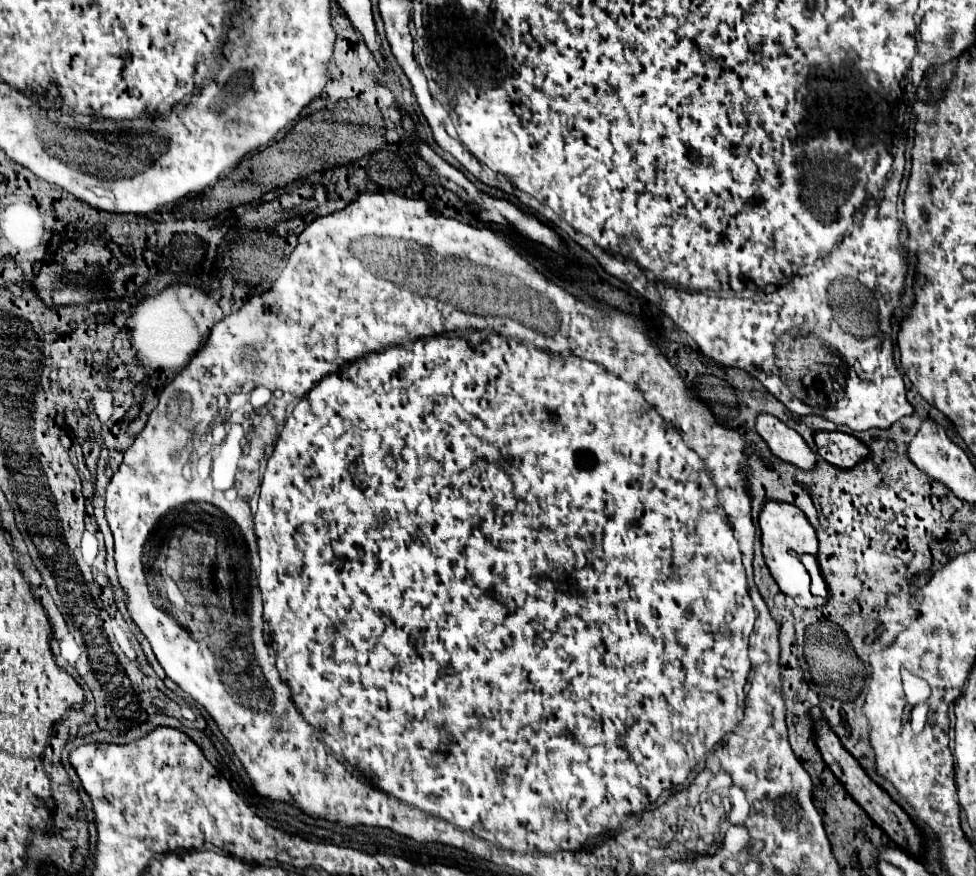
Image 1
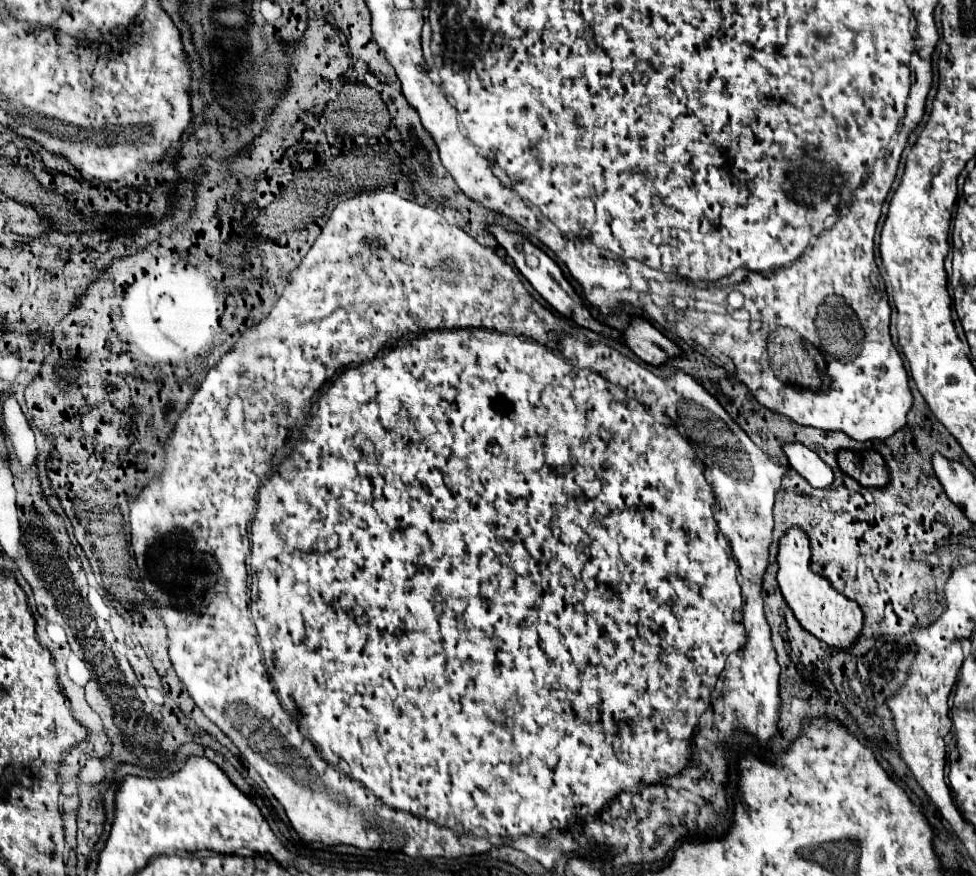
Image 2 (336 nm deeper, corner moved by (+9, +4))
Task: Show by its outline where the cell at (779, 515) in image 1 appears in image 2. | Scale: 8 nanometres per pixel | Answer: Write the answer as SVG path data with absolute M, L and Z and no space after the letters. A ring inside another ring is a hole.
M789 527L783 533L779 541L777 565L777 583L801 627L815 635L819 641L827 643L829 647L847 649L861 633L863 613L855 601L841 595L823 575L811 569L811 541L801 527Z

